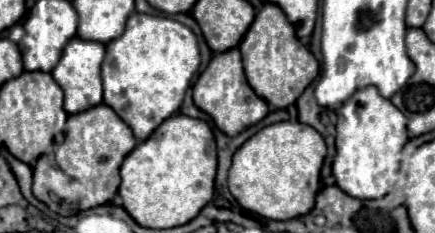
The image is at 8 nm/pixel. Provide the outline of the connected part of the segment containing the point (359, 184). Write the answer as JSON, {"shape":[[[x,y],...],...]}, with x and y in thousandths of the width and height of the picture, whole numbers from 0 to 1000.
{"shape":[[[867,378],[821,386],[775,481],[772,670],[766,687],[766,755],[775,798],[802,841],[848,858],[880,850],[899,815],[931,824],[936,888],[936,755],[940,708],[929,665],[952,652],[961,631],[945,614],[949,592],[936,575],[936,506],[899,429],[871,412]]]}

